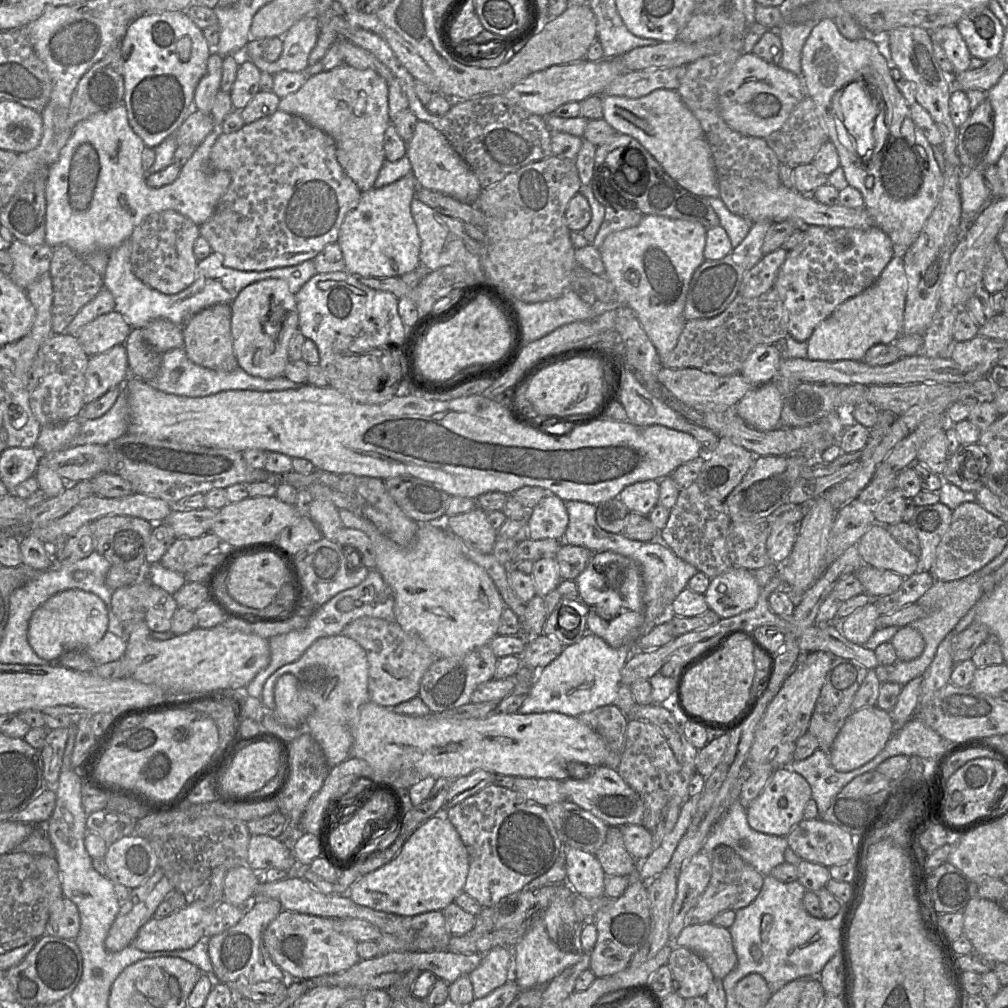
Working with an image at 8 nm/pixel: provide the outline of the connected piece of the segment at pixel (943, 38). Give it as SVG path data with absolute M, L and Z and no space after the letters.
M943 26L930 31L932 42L938 43L944 50L947 59L951 62L954 75L971 69L971 54L965 41L956 26Z

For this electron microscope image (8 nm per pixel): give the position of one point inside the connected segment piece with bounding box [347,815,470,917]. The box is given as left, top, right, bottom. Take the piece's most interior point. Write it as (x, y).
(430, 871)

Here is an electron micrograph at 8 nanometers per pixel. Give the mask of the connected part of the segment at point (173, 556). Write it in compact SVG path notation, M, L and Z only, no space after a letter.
M208 532L196 538L177 538L160 560L167 569L187 573L206 555L221 548L223 541Z

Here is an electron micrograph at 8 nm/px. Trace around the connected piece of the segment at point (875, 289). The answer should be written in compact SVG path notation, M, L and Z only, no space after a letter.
M896 254L870 287L841 303L829 317L815 327L808 339L807 358L862 361L872 346L895 343L903 328L907 288L903 256Z

